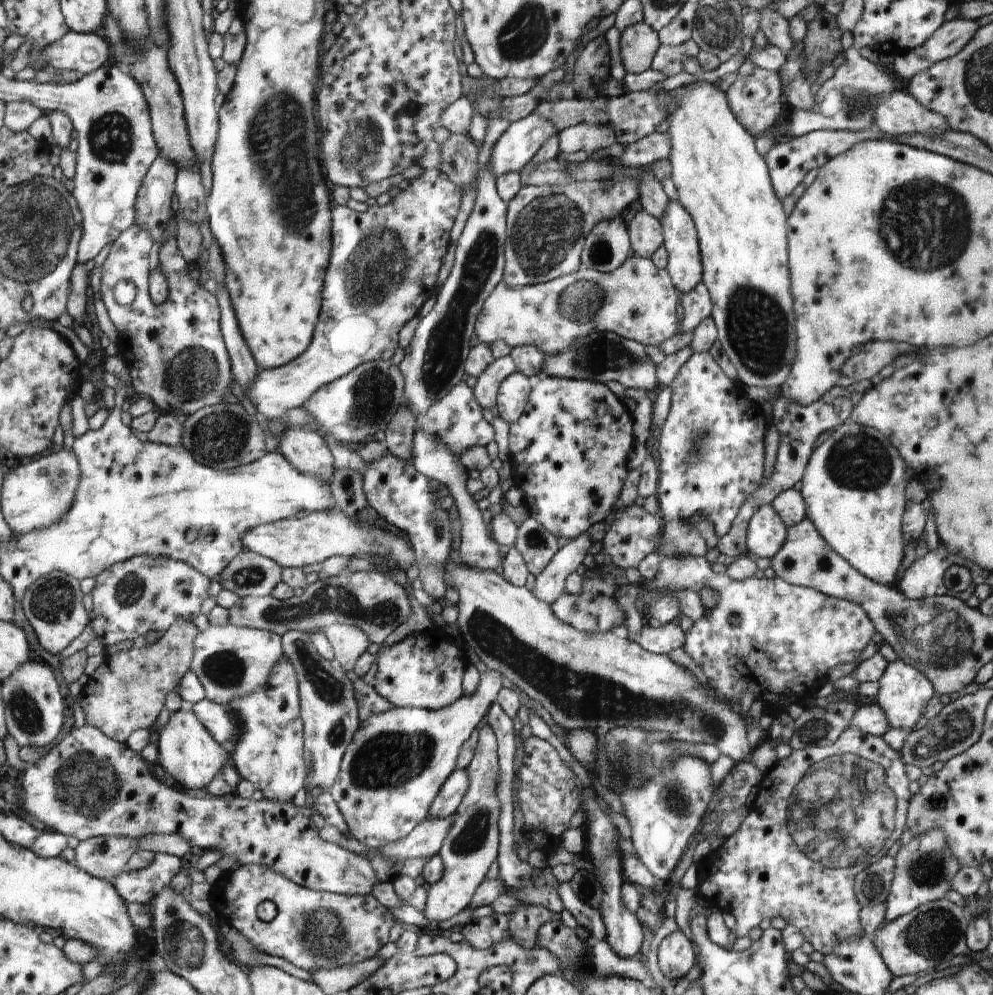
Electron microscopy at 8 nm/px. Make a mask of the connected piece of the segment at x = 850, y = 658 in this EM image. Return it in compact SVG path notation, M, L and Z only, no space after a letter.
M661 540L657 548L660 558L658 571L650 580L648 588L651 588L655 595L662 595L662 592L674 593L674 580L694 580L700 582L700 586L718 592L717 605L712 610L707 610L706 614L693 624L692 629L685 634L682 648L700 666L715 692L724 698L731 698L736 704L740 702L742 690L749 690L756 700L761 699L764 702L766 711L774 714L774 717L786 712L786 706L800 703L798 696L804 696L804 692L810 692L810 695L816 692L830 668L860 660L860 652L866 648L866 644L876 632L872 626L873 622L870 622L871 618L858 603L831 597L810 587L794 586L776 576L771 579L750 577L737 581L729 576L722 576L722 573L714 574L706 557L675 557L663 554L664 544L664 540Z

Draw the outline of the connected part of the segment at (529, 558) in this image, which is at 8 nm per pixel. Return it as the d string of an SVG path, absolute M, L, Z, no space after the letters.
M529 517L518 527L515 547L522 555L528 567L530 578L528 588L534 582L532 578L538 576L552 560L559 550L557 538L548 532L535 518Z

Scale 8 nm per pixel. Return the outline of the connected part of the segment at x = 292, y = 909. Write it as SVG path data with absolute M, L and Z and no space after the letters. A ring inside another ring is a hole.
M249 863L236 870L224 873L220 878L220 898L213 901L214 910L224 923L230 924L246 937L259 952L279 956L298 968L310 973L320 969L336 969L337 965L351 965L376 955L380 946L388 942L388 932L394 924L394 916L377 899L370 895L343 895L328 891L313 891L298 886L288 877L270 870L267 866ZM262 902L274 902L277 906L275 919L267 923L258 917L258 906Z

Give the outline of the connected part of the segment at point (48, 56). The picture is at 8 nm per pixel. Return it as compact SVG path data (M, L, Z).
M71 30L60 42L55 42L40 55L37 53L30 54L30 64L38 63L41 68L46 65L54 65L57 69L76 70L80 74L89 75L108 65L112 58L112 48L110 42L96 33L79 33Z

